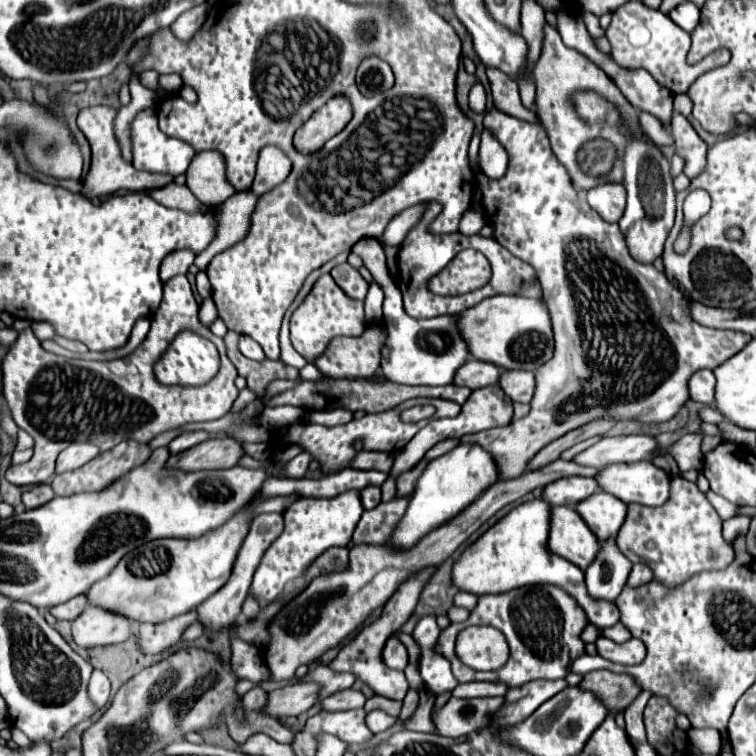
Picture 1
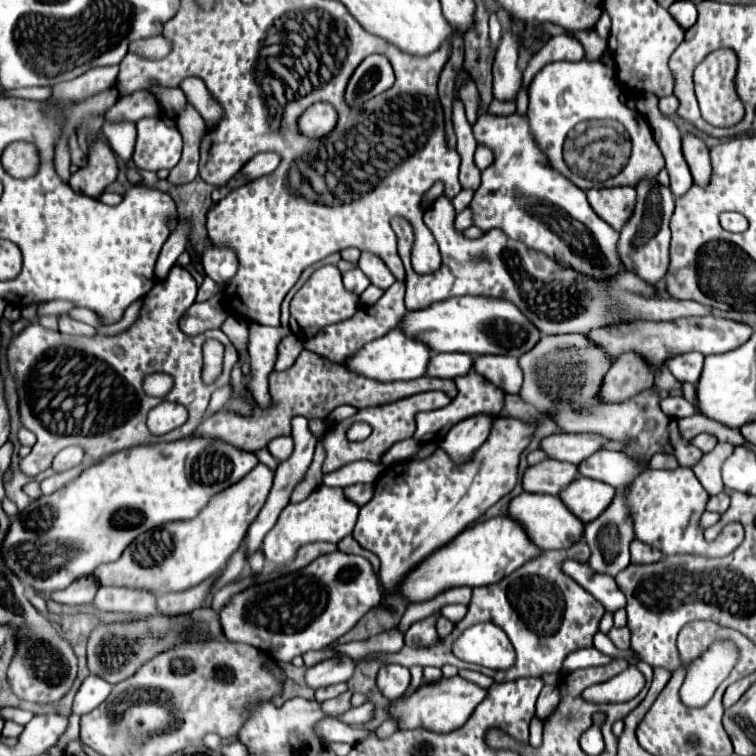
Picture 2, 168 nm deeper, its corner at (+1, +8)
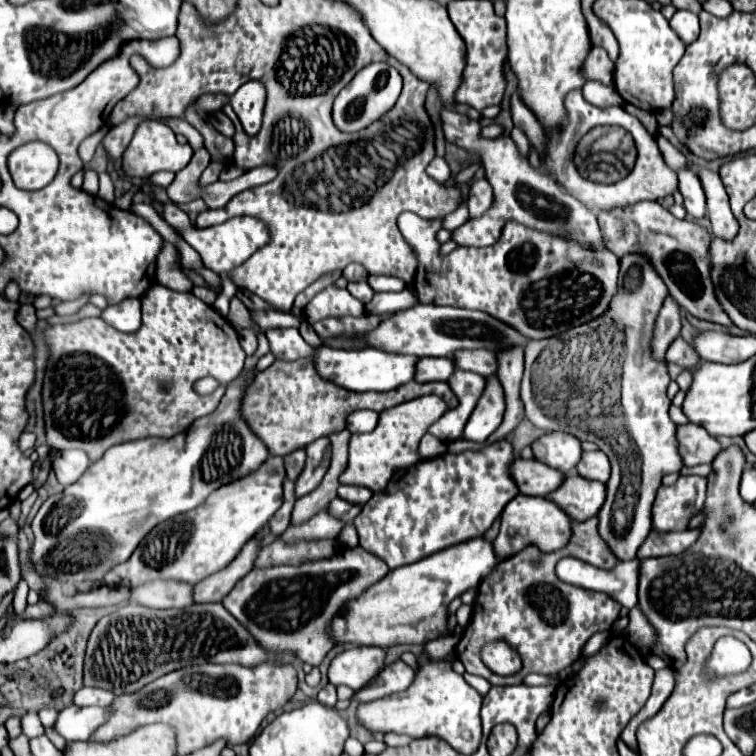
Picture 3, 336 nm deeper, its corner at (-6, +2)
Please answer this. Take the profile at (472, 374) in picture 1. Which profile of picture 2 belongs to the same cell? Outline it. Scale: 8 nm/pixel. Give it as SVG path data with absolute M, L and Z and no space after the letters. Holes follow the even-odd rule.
M450 352L450 354L432 354L428 362L426 376L436 378L456 378L472 370L472 356Z

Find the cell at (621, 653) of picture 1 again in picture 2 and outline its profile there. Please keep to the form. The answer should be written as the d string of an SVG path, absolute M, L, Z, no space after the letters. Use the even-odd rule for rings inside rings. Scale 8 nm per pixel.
M624 626L624 628L612 628L608 632L608 638L614 642L616 648L620 650L628 650L630 648L630 630Z

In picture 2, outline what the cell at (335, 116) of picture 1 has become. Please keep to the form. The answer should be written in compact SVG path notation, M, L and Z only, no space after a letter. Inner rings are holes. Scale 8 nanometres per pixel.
M312 104L298 120L300 132L306 136L326 136L336 124L336 112L330 104Z

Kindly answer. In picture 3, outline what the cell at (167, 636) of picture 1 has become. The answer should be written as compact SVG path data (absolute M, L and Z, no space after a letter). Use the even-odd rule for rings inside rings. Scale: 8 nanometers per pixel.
M257 534L253 540L249 540L243 550L237 554L237 558L225 568L219 570L219 574L213 574L205 580L201 580L197 586L193 586L193 602L205 604L205 602L221 602L233 586L253 568L253 562L259 552L259 540L261 534Z

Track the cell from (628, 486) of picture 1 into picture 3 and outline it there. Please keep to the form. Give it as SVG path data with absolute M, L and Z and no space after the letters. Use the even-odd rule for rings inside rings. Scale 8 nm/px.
M583 452L583 458L577 464L577 474L587 480L599 480L605 484L611 474L609 458L603 452Z

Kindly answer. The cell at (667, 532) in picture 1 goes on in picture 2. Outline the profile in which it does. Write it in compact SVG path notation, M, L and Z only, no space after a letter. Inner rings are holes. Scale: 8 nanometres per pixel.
M678 466L676 470L652 470L646 468L632 482L628 494L628 508L634 520L636 538L662 550L664 554L678 552L694 552L704 556L728 556L744 538L744 530L740 524L726 524L720 536L712 542L706 542L702 536L702 528L698 528L698 520L704 514L704 506L708 502L708 492L702 488L698 478L690 468Z

